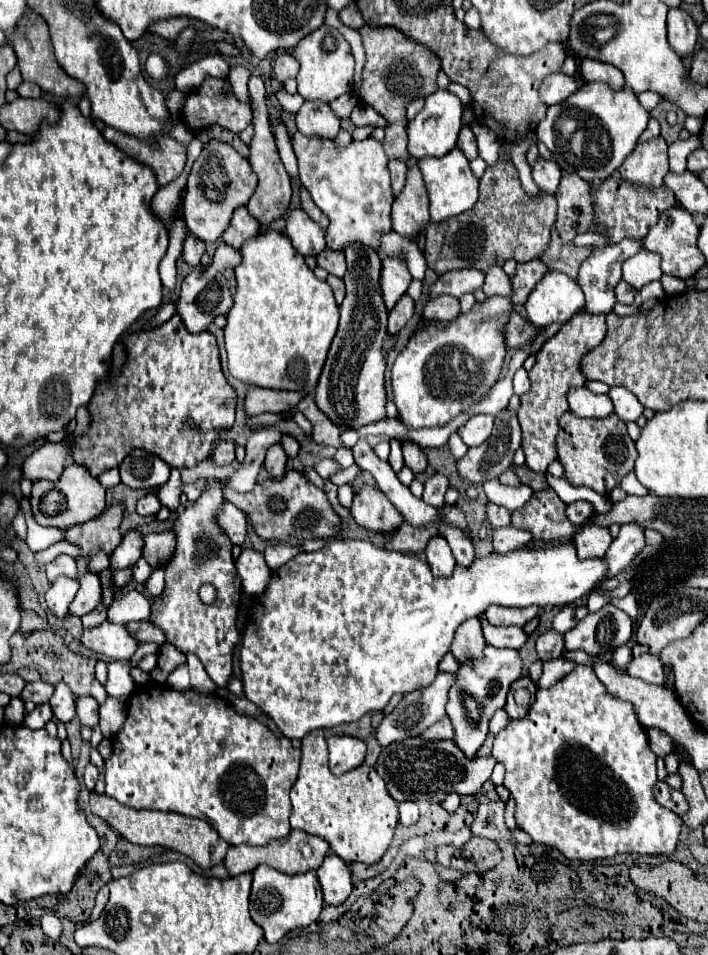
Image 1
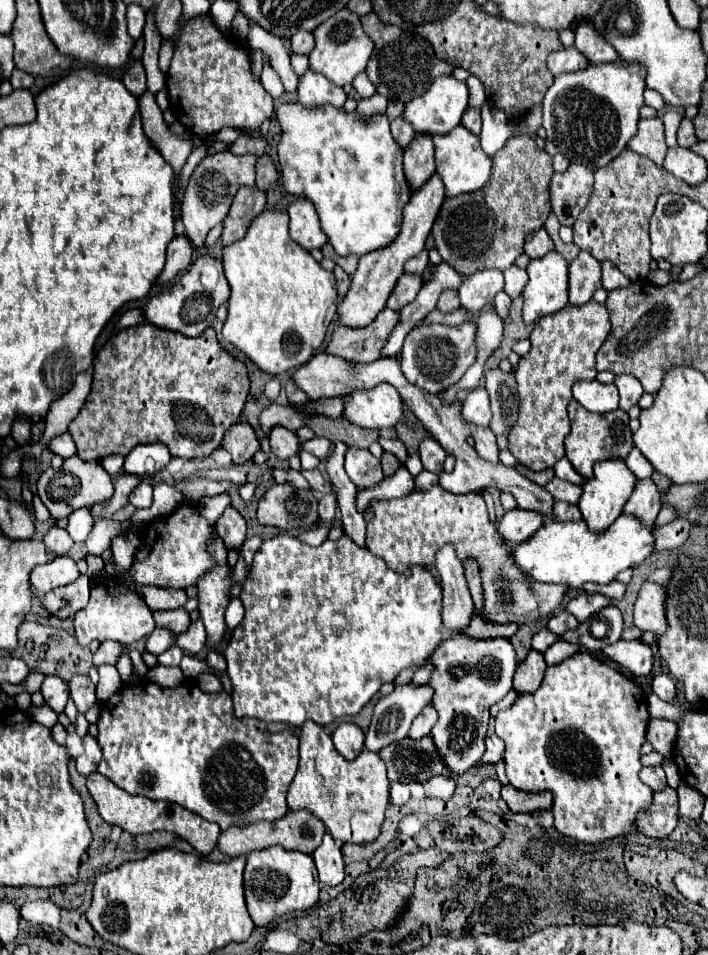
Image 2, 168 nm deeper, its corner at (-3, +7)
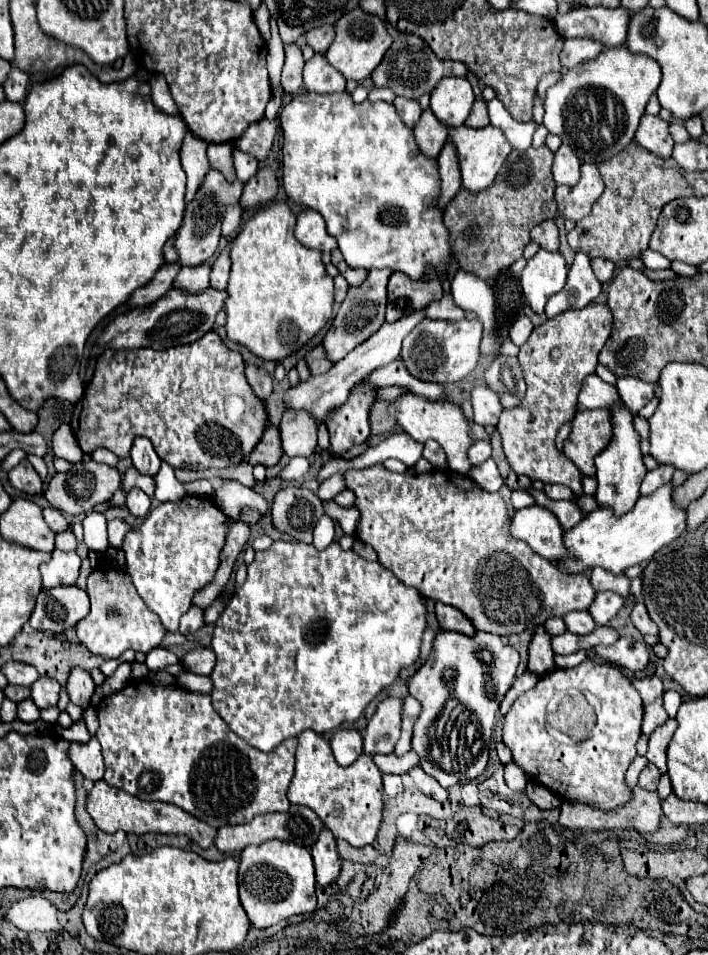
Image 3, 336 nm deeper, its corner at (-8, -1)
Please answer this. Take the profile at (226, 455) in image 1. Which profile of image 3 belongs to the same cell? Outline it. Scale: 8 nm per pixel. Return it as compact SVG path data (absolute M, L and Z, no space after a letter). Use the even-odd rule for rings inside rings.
M268 427L264 431L262 441L256 445L256 449L250 455L250 463L262 463L266 467L272 467L280 461L282 457L282 445L280 445L280 435L278 435L278 427Z

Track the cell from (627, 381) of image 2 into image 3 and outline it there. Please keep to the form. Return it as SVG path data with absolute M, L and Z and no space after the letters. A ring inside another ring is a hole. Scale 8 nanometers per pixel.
M620 377L616 387L618 387L624 403L632 411L640 411L654 397L654 389L656 389L654 383L646 383L636 377Z

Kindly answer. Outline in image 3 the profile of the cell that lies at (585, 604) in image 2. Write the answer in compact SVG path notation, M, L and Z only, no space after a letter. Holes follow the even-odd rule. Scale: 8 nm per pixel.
M602 591L596 595L596 599L588 611L592 613L592 617L596 619L598 625L606 625L622 609L622 605L626 605L630 599L632 599L632 595L622 597L614 591Z

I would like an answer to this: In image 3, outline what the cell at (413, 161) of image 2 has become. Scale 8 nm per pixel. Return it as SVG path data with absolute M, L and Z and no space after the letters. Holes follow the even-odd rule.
M424 109L418 123L414 125L414 135L420 151L430 157L438 157L442 145L446 143L446 131L448 127L444 123L438 123L438 119L434 119L434 113L430 109Z

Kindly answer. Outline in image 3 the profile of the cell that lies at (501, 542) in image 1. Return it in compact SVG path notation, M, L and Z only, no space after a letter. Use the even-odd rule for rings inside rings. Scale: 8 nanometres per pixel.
M530 505L516 511L510 531L514 539L526 541L534 551L538 551L538 555L550 561L558 561L566 555L566 545L562 543L564 529L556 515L546 507Z

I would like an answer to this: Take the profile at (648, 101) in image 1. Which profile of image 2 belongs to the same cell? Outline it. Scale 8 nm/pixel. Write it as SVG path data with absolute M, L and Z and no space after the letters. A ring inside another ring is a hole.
M647 89L645 91L645 105L649 105L649 107L653 107L653 109L663 109L665 107L665 99L657 93L657 91L653 91L653 89Z

